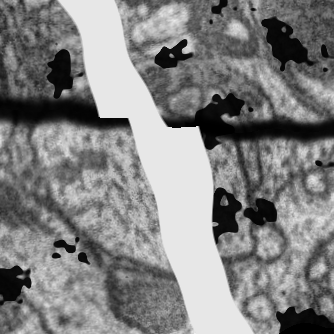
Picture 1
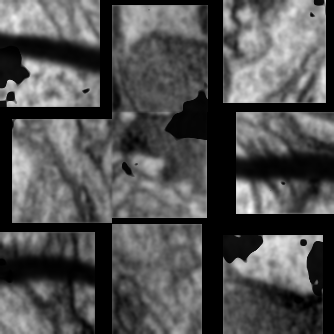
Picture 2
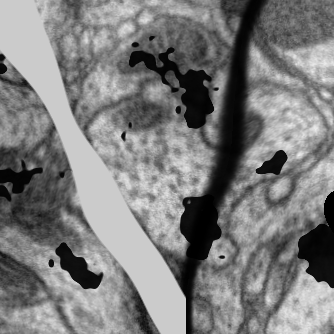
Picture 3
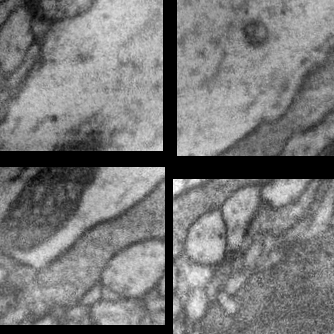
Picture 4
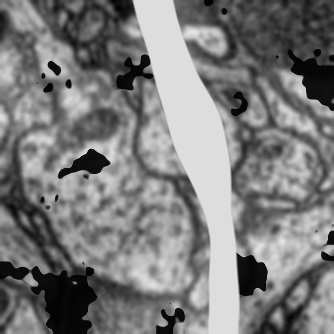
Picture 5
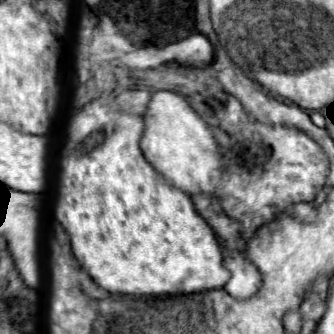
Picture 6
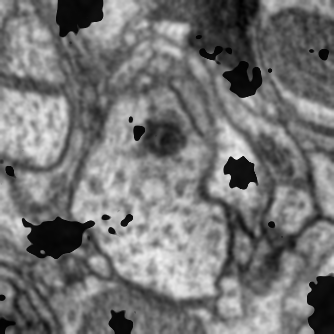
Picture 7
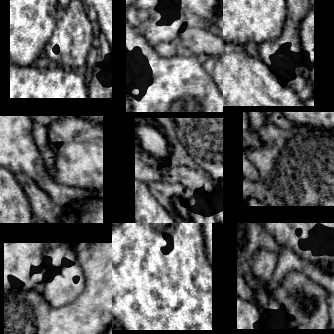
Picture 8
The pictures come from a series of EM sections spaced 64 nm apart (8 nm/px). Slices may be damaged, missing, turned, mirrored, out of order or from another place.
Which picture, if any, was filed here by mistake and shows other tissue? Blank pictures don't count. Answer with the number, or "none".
4

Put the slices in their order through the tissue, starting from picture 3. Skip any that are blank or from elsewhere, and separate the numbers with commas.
3, 1, 6, 5, 8, 2, 7

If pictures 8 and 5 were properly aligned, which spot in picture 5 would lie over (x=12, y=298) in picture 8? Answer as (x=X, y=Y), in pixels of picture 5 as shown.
(x=153, y=302)

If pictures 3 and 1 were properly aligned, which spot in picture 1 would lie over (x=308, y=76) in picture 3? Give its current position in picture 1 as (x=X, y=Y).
(x=331, y=111)

